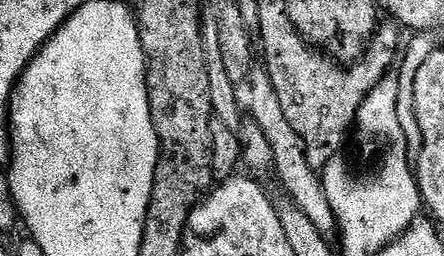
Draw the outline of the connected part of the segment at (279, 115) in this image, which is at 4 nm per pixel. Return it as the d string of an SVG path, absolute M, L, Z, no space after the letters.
M253 71L249 79L250 86L251 97L247 102L245 100L245 108L249 116L251 111L250 119L257 126L261 126L261 134L265 134L269 142L273 172L275 170L276 178L283 183L283 188L287 191L284 193L303 211L305 218L309 218L309 222L313 222L313 226L321 230L323 236L334 237L337 232L335 215L329 206L320 173L309 162L301 134L297 134L297 130L293 130L293 125L285 118L285 110L281 110L281 102L271 88L271 80L266 71Z

